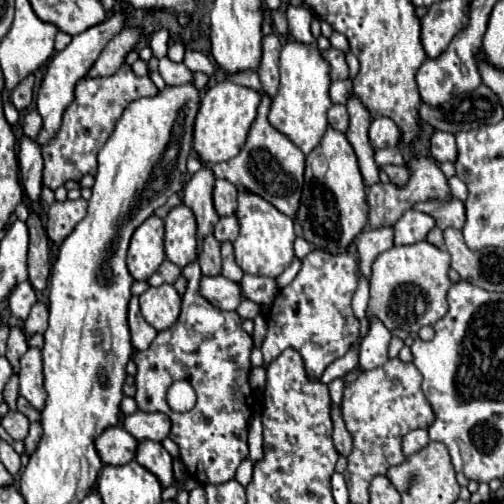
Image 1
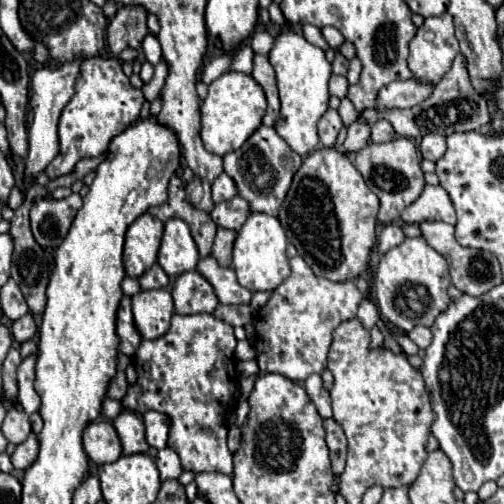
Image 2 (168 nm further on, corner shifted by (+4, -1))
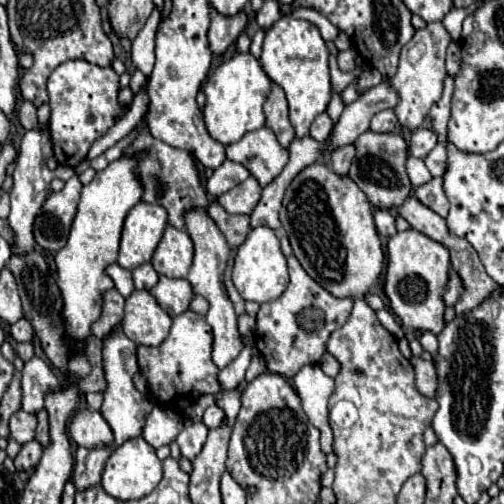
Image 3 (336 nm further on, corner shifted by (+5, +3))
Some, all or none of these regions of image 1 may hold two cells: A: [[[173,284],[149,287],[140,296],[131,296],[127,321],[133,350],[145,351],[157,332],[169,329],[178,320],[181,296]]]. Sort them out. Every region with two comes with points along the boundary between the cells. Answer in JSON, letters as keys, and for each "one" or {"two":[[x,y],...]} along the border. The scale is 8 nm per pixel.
{"A":{"two":[[139,296],[139,310],[143,318],[156,332]]}}

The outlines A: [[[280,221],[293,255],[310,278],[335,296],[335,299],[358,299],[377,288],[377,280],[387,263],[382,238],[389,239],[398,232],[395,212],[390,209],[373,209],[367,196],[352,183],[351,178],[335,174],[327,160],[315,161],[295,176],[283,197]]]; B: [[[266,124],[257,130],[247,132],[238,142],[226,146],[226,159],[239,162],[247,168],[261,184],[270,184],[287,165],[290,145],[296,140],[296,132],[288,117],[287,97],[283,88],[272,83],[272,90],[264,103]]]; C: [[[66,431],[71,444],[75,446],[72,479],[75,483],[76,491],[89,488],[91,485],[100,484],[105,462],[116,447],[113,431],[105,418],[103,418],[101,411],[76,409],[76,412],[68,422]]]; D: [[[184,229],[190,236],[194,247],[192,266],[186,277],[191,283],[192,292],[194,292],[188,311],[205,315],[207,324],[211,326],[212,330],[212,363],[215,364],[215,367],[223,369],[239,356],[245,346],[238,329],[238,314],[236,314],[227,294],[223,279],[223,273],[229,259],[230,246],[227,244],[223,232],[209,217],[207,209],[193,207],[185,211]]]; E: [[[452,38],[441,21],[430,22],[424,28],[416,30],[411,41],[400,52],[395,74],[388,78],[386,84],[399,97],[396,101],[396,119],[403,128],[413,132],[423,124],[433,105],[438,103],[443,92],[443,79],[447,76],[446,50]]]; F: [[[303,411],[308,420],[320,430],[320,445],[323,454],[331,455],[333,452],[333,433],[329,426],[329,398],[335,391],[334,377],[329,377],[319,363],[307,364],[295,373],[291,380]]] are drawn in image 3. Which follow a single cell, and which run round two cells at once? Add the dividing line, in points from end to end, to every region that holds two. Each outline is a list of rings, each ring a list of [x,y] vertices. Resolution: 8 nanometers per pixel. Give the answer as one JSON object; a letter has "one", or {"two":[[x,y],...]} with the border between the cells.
{"A":{"two":[[373,209],[373,223],[381,238]]},"B":{"two":[[265,126],[275,138],[287,149]]},"C":{"two":[[113,443],[111,442],[99,447],[75,447]]},"D":{"two":[[194,295],[201,295],[206,300],[208,307],[205,315]]},"E":"one","F":"one"}

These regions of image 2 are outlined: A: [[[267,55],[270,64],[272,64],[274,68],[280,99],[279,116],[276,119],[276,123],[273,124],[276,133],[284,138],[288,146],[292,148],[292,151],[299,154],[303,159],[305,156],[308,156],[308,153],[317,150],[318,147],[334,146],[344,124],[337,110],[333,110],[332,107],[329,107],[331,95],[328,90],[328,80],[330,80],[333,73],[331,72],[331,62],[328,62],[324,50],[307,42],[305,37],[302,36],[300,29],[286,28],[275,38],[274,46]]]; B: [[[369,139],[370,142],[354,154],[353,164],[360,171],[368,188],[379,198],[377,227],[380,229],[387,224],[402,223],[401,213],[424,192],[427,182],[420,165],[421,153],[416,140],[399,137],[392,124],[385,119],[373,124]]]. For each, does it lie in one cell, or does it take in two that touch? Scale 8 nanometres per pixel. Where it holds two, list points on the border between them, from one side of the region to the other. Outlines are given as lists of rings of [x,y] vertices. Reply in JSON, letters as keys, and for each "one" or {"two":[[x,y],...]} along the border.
{"A":{"two":[[329,107],[316,124],[319,144],[321,146]]},"B":{"two":[[397,136],[382,142],[370,140]]}}

